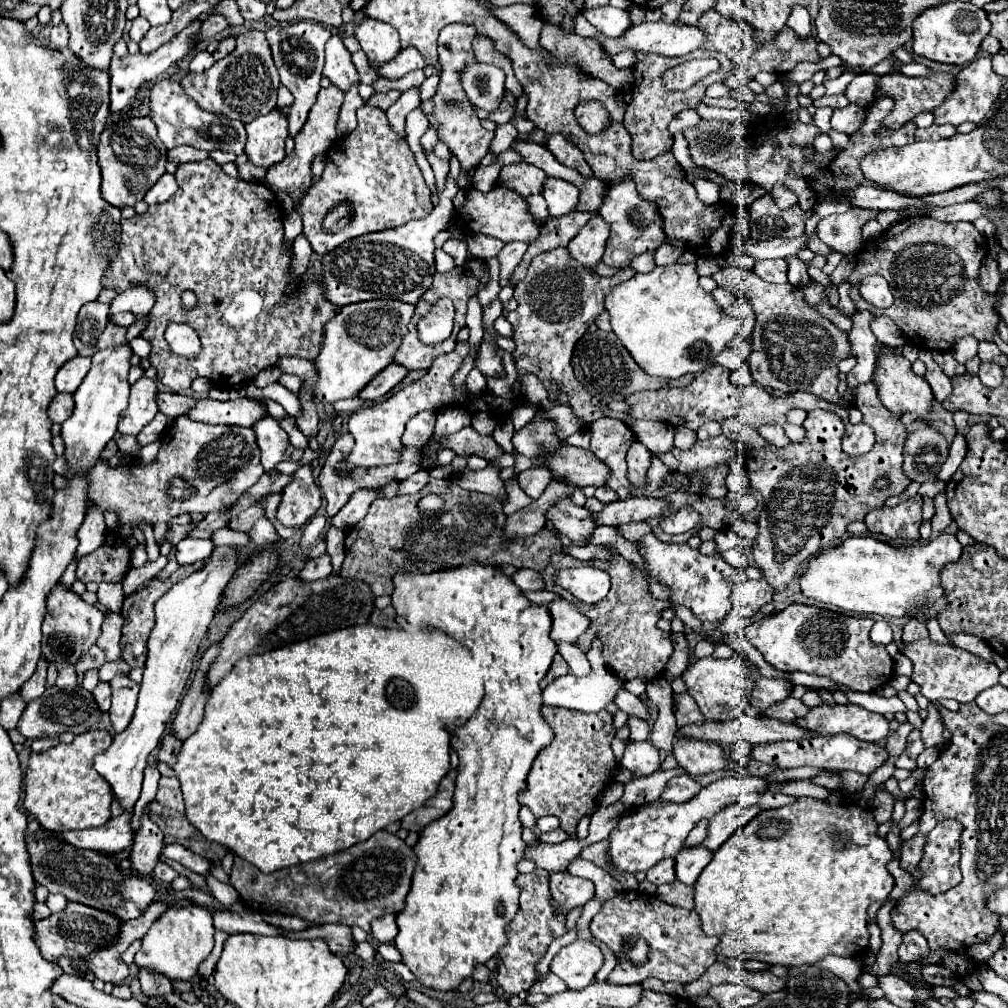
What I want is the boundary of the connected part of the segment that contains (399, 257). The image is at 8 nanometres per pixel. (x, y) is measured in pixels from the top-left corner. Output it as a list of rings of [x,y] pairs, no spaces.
[[[452,157],[450,177],[440,195],[440,205],[436,205],[428,217],[420,221],[410,221],[396,229],[356,237],[336,247],[332,253],[324,255],[322,275],[328,287],[326,297],[340,307],[368,299],[398,299],[412,305],[418,303],[418,299],[424,295],[424,289],[432,285],[436,273],[434,237],[440,231],[454,225],[454,197],[460,191],[458,175],[460,175],[460,163],[456,161],[456,157]]]

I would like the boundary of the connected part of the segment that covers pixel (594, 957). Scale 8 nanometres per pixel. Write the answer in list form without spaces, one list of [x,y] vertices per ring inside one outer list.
[[[576,939],[574,943],[560,949],[550,963],[550,971],[558,975],[568,989],[584,989],[594,983],[594,975],[602,965],[602,949],[592,941]]]

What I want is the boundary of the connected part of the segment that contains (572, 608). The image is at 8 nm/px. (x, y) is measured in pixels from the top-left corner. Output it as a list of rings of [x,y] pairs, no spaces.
[[[564,599],[548,603],[550,615],[552,615],[552,633],[550,637],[554,641],[566,641],[576,643],[580,635],[584,635],[590,627],[590,619],[580,613],[580,609],[574,603],[568,603]]]

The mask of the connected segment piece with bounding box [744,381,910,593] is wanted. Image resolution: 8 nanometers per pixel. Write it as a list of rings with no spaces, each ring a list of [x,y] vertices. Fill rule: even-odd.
[[[874,381],[864,383],[854,390],[854,405],[863,414],[863,422],[874,429],[876,433],[876,443],[874,449],[866,455],[860,457],[850,457],[842,451],[842,435],[844,435],[844,423],[842,419],[824,409],[814,409],[808,411],[806,421],[802,423],[806,427],[806,437],[802,443],[790,443],[788,447],[768,447],[768,449],[758,449],[750,451],[744,459],[744,465],[750,473],[750,483],[752,489],[760,491],[766,499],[766,505],[760,513],[758,519],[758,537],[754,541],[754,561],[756,567],[762,571],[764,579],[772,585],[774,593],[780,593],[788,587],[790,581],[798,579],[802,563],[808,563],[810,559],[818,557],[818,553],[824,553],[828,547],[832,547],[836,541],[842,539],[846,533],[848,523],[852,521],[864,521],[866,513],[878,509],[884,505],[884,501],[892,495],[902,493],[910,481],[902,473],[902,451],[904,451],[904,441],[908,437],[906,427],[900,423],[900,415],[890,413],[880,397],[878,397],[878,387]],[[878,479],[888,479],[886,489],[874,489],[874,483]]]

